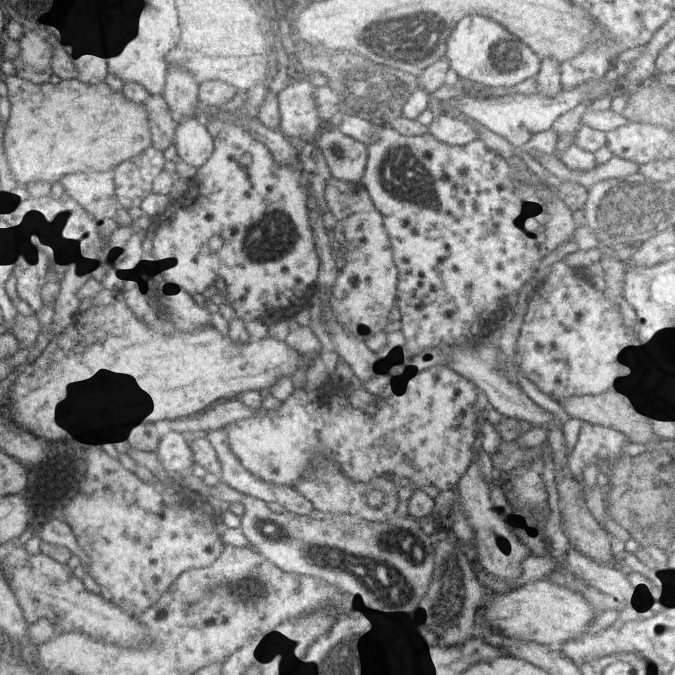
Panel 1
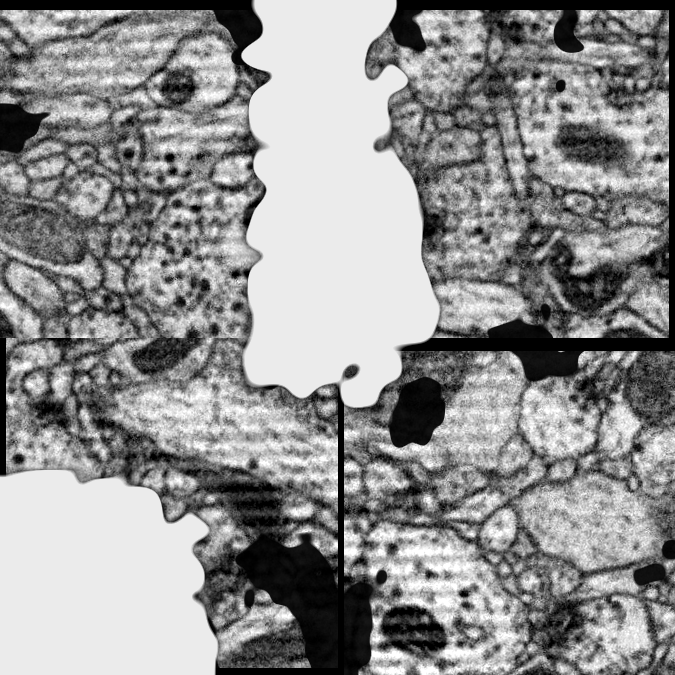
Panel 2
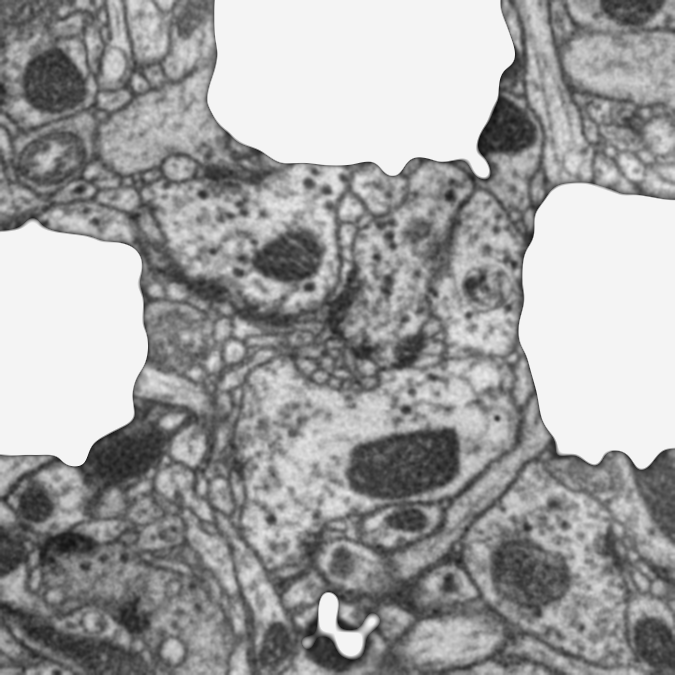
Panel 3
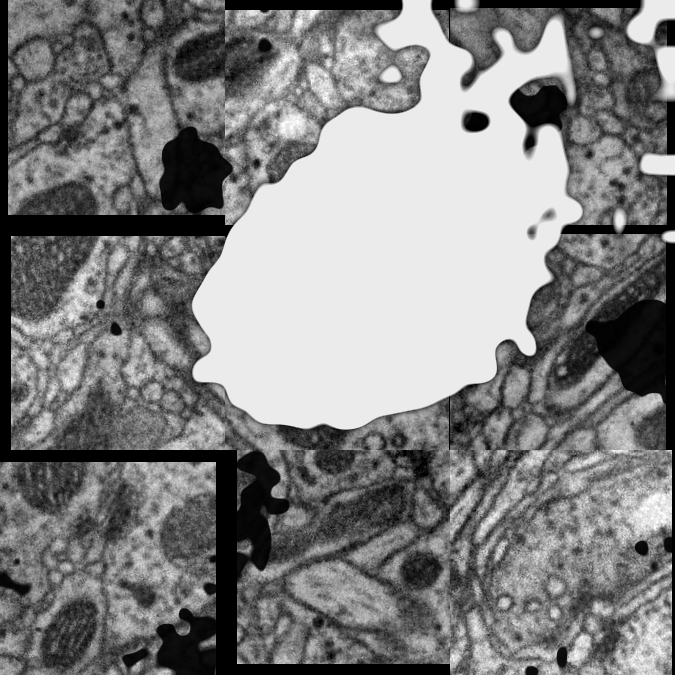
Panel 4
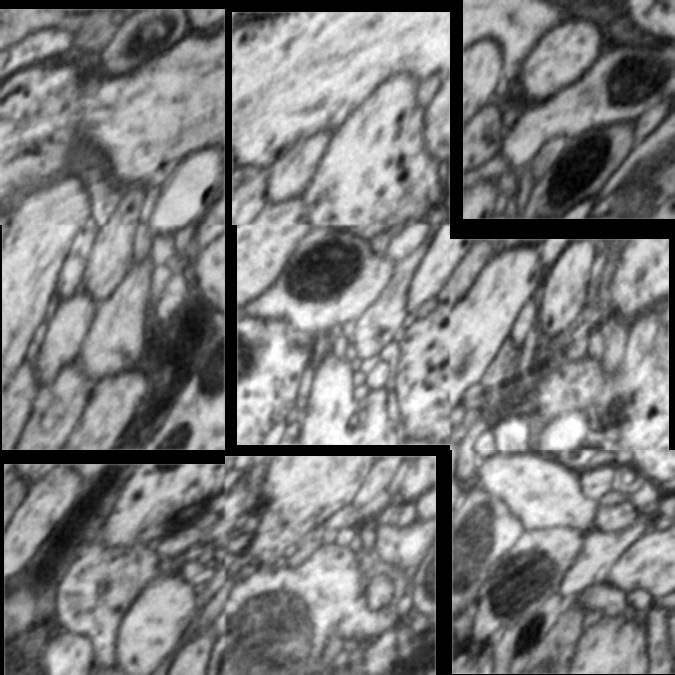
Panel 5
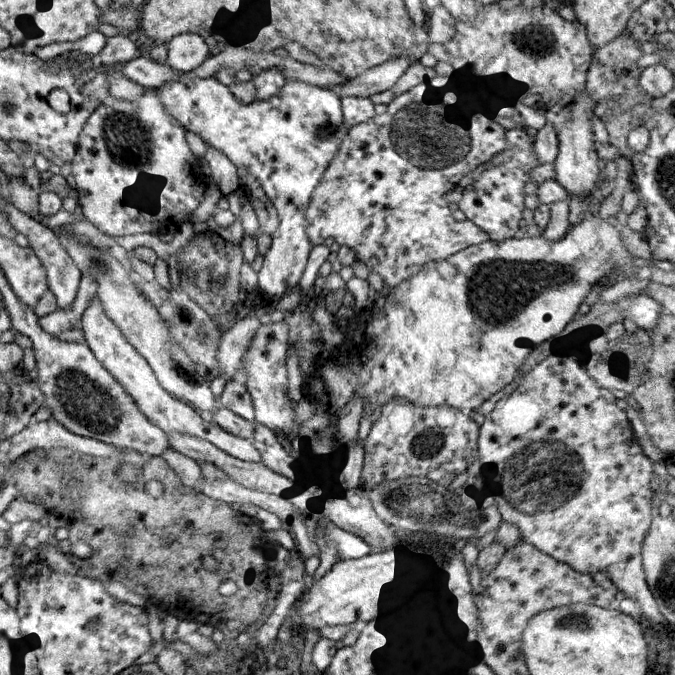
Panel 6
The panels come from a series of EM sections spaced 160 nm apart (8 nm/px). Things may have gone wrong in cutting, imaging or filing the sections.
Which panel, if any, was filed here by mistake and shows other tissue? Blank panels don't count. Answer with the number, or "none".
5

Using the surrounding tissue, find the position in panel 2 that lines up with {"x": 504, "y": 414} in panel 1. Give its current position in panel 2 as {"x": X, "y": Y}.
{"x": 495, "y": 107}

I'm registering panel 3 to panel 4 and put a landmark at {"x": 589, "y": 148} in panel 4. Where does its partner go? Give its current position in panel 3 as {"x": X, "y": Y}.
{"x": 109, "y": 203}

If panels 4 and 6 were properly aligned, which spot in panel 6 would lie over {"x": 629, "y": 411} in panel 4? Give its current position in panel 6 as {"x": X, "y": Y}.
{"x": 114, "y": 389}

